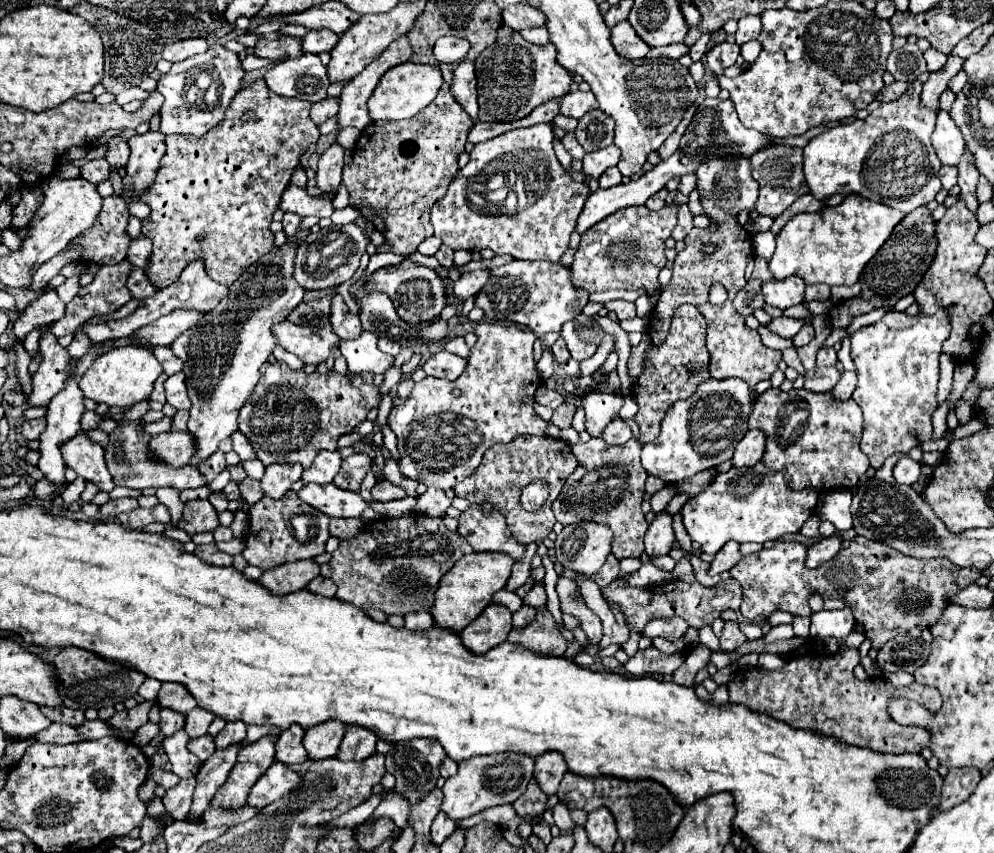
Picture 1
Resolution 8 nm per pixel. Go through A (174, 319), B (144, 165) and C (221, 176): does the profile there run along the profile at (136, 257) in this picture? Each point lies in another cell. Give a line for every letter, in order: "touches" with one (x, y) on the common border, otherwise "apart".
A: apart
B: apart
C: touches (152, 248)

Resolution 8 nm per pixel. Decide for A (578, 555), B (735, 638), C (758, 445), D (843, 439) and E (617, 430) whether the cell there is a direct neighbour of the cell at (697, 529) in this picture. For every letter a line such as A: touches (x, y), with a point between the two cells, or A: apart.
A: apart
B: apart
C: touches (747, 465)
D: touches (786, 478)
E: apart

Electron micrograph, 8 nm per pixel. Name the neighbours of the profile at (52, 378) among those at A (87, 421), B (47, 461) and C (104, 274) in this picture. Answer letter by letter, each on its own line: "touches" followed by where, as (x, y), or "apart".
A: apart
B: touches (59, 391)
C: touches (54, 334)

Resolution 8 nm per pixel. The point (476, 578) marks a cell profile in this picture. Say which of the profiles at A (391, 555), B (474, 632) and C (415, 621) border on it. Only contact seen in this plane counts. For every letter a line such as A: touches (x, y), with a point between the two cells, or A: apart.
A: touches (444, 574)
B: touches (475, 617)
C: touches (433, 617)

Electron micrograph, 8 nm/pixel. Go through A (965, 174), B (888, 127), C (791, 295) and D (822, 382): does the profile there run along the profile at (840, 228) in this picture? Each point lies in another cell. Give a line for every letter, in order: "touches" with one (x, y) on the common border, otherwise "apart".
A: apart
B: touches (876, 201)
C: touches (793, 275)
D: apart

